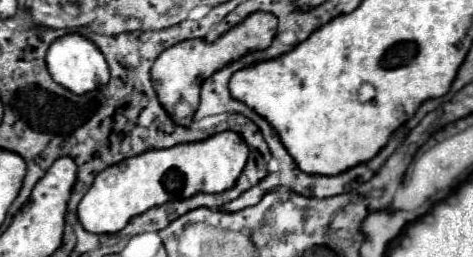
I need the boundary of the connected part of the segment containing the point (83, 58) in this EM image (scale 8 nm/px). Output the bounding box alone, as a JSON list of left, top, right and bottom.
[47,34,109,94]

